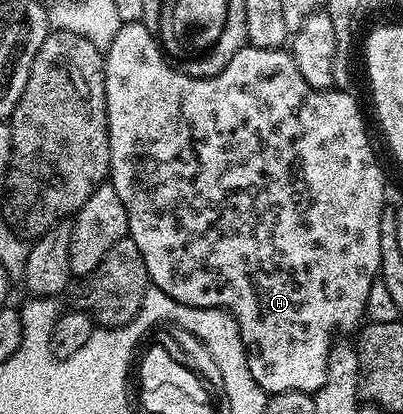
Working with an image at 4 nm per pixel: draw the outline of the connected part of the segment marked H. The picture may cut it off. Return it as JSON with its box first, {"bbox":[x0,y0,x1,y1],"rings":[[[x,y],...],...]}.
{"bbox":[104,22,387,396],"rings":[[[144,22],[122,23],[108,50],[104,52],[105,100],[107,101],[107,117],[109,118],[108,182],[113,184],[115,193],[119,193],[119,201],[123,201],[123,209],[127,209],[128,238],[133,239],[135,245],[139,245],[139,253],[143,253],[143,265],[147,265],[150,284],[158,287],[163,293],[167,293],[167,297],[171,297],[183,305],[219,307],[223,311],[232,313],[237,322],[237,332],[241,334],[241,340],[245,346],[245,356],[247,357],[247,365],[251,369],[251,377],[255,377],[255,381],[265,391],[266,396],[287,393],[288,391],[302,391],[308,395],[313,395],[323,385],[323,381],[327,381],[327,357],[335,342],[333,334],[336,331],[354,330],[353,332],[356,332],[362,326],[363,320],[366,318],[365,302],[367,301],[367,293],[371,293],[371,285],[378,282],[381,270],[381,250],[377,244],[377,237],[379,234],[379,217],[387,210],[387,203],[385,203],[385,175],[381,172],[380,165],[377,164],[377,155],[373,152],[372,145],[369,144],[369,135],[365,132],[365,119],[361,116],[361,107],[348,95],[350,93],[348,90],[330,89],[320,91],[311,85],[307,85],[307,77],[302,77],[299,68],[295,66],[292,54],[285,49],[259,49],[258,47],[246,45],[239,49],[239,53],[235,53],[235,57],[231,57],[231,61],[227,61],[227,65],[223,70],[215,73],[215,77],[196,79],[183,74],[180,69],[173,68],[172,71],[169,68],[171,66],[170,60],[163,54],[159,43],[157,47],[157,43],[153,39],[156,39],[154,32],[149,31]]]}

